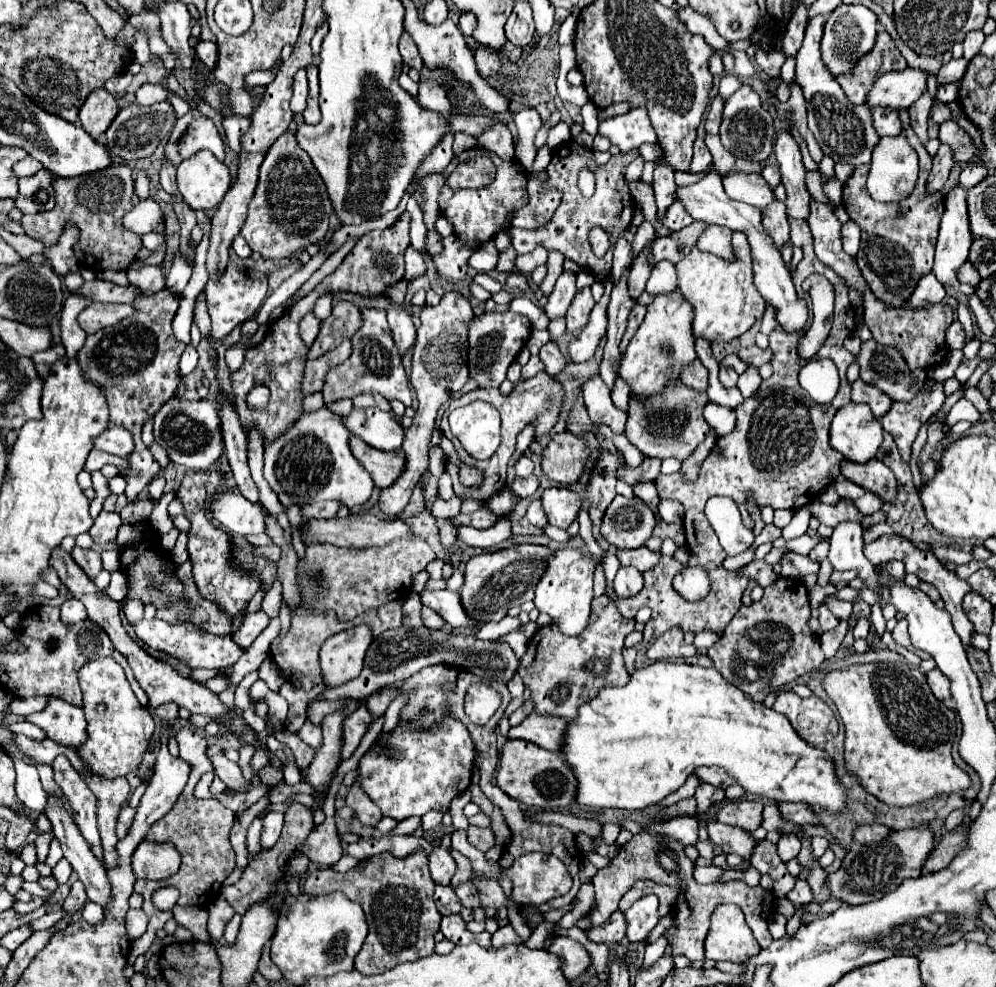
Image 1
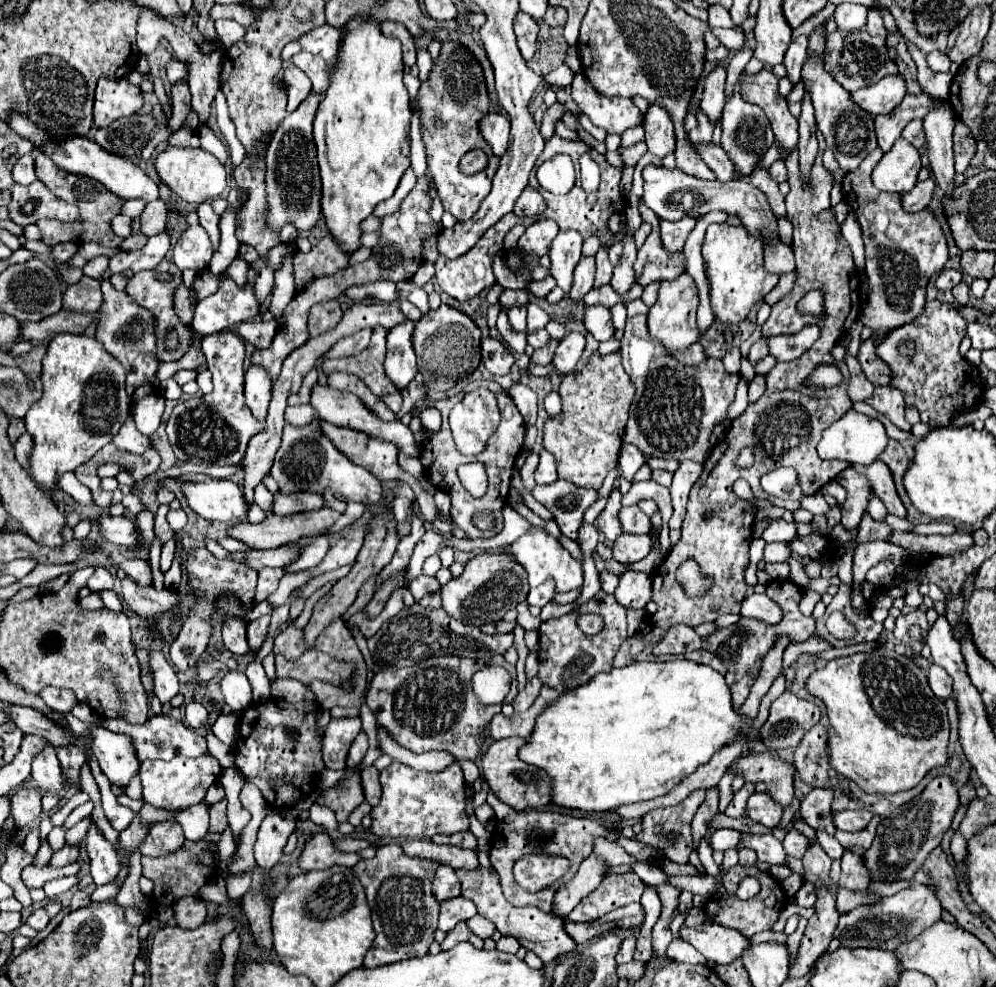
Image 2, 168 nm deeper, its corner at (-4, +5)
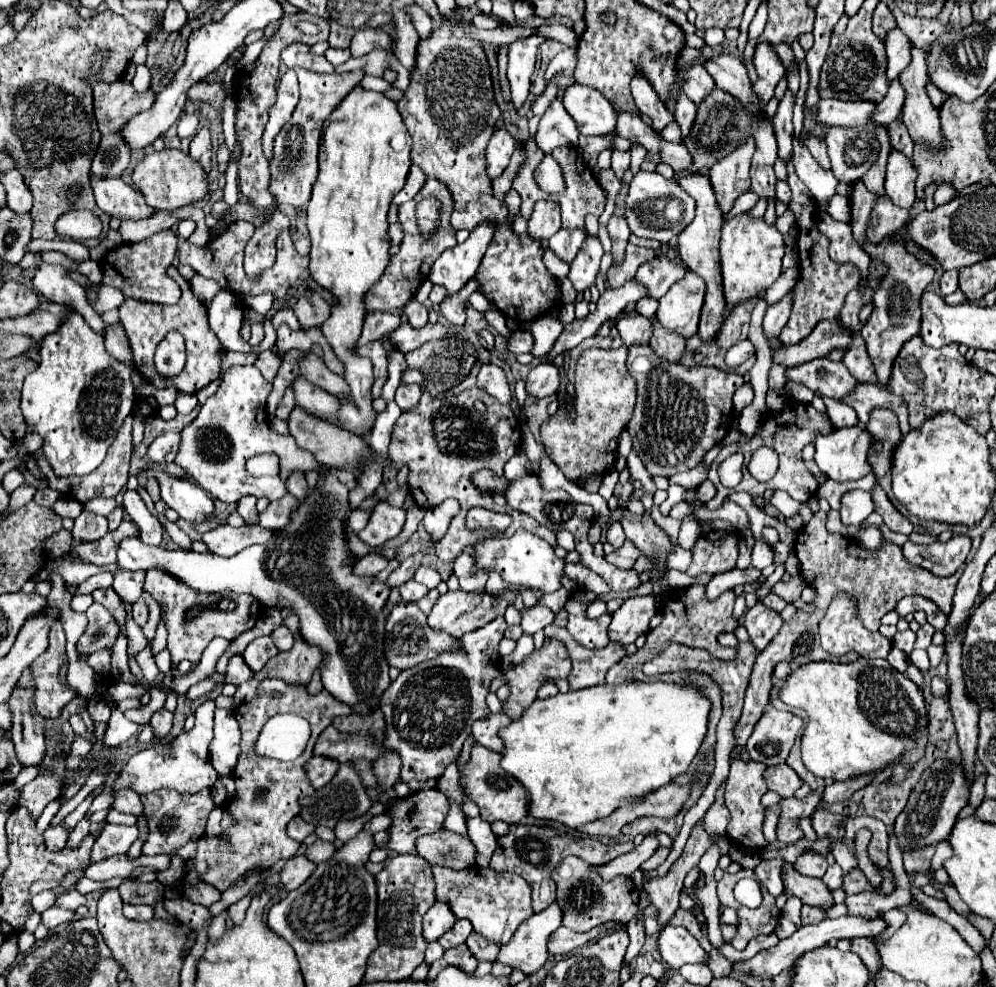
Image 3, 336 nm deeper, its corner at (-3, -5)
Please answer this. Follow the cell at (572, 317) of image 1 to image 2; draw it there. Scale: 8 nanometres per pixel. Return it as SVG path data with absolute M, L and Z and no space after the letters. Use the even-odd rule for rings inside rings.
M582 255L582 261L578 261L578 269L574 269L574 285L568 293L572 301L582 301L584 295L592 289L594 283L594 257Z

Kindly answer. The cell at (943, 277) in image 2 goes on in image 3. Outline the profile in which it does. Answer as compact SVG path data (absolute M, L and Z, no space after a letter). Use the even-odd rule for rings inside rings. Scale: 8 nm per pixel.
M945 271L941 277L941 293L943 295L951 295L959 289L959 281L957 281L957 271Z

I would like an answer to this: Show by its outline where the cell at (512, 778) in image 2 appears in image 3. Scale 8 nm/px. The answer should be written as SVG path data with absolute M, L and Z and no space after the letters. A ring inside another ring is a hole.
M473 745L469 763L461 769L461 781L465 787L465 793L471 801L475 801L481 809L481 819L487 823L493 823L497 819L505 823L521 823L523 817L529 815L529 795L527 789L513 779L507 771L501 769L501 753L489 751L481 745Z

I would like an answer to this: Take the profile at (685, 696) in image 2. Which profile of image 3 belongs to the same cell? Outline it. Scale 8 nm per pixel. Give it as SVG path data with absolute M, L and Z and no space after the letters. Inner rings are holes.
M625 681L621 685L595 685L567 691L543 701L535 699L519 721L501 729L505 743L501 767L519 779L529 791L529 815L559 821L567 827L581 827L593 819L611 815L619 807L643 801L649 793L669 785L685 773L695 759L709 727L711 701L693 683L643 683Z

